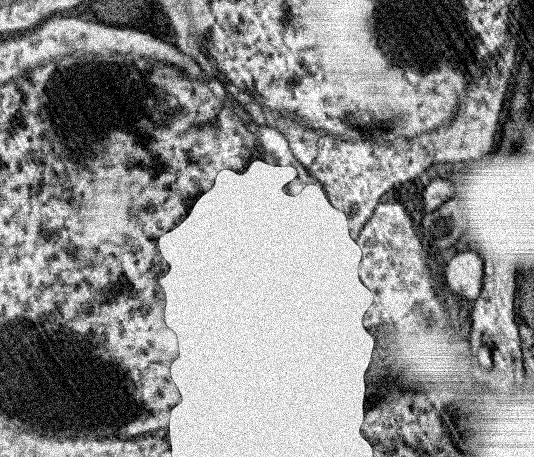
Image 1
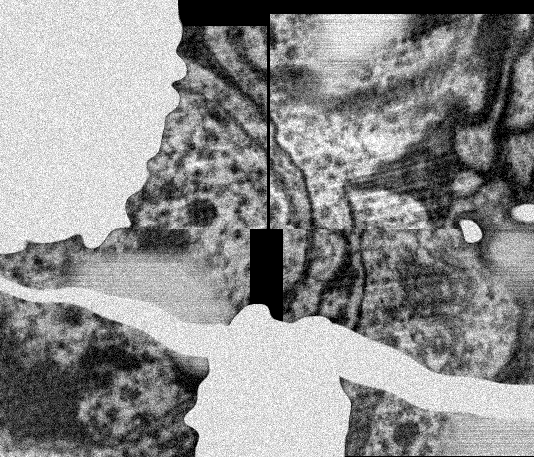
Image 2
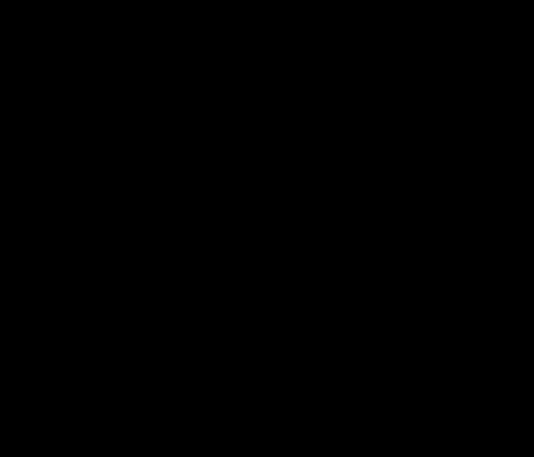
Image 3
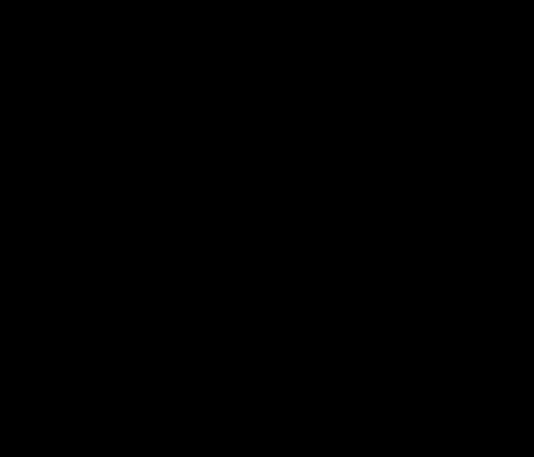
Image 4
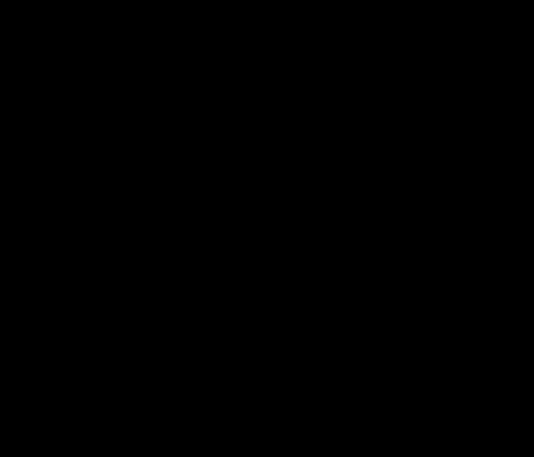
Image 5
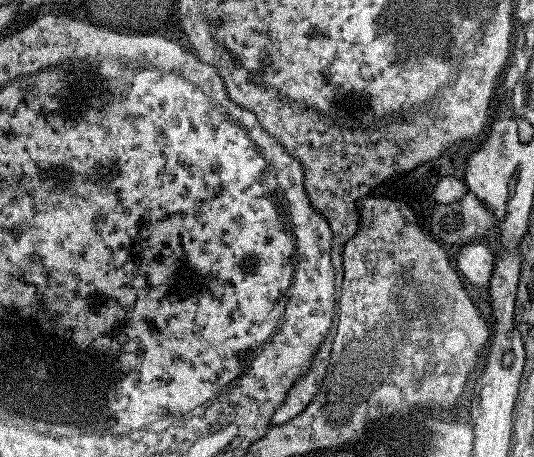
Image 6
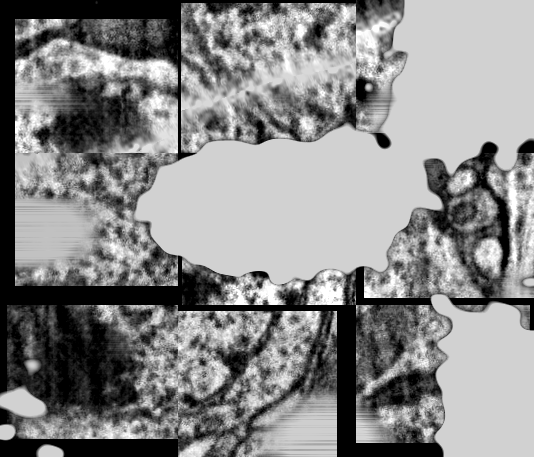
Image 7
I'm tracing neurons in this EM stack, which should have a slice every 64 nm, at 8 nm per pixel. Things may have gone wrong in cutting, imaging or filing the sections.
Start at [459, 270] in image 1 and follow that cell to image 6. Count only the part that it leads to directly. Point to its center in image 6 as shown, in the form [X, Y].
[476, 261]

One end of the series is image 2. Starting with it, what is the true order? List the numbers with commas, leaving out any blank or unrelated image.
2, 6, 7, 1

